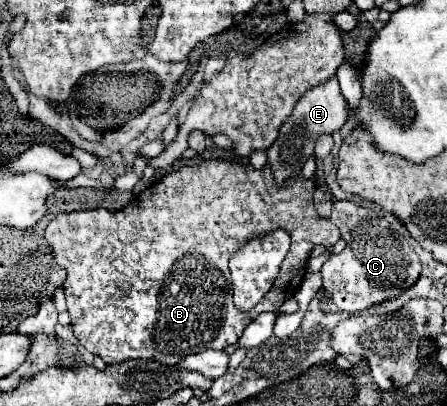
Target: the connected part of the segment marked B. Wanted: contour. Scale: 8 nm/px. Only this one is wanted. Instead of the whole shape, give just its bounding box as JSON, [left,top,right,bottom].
[46,159,340,365]

